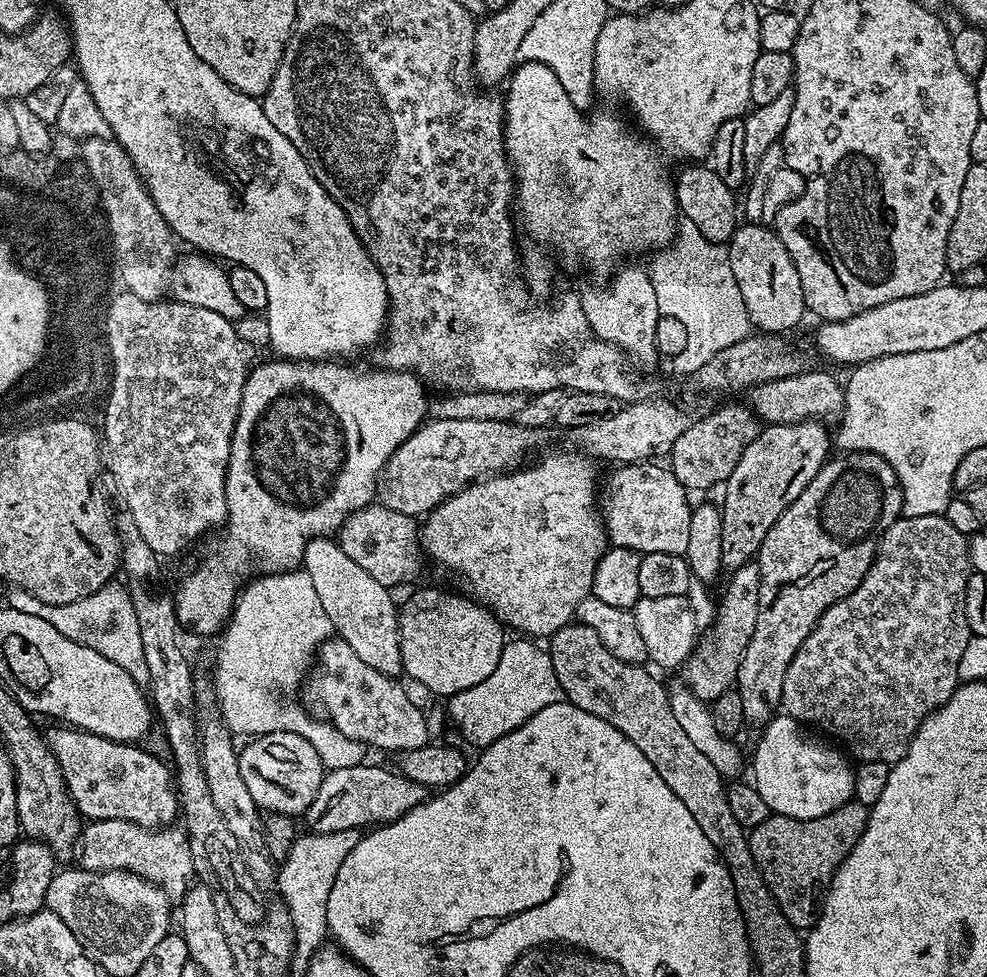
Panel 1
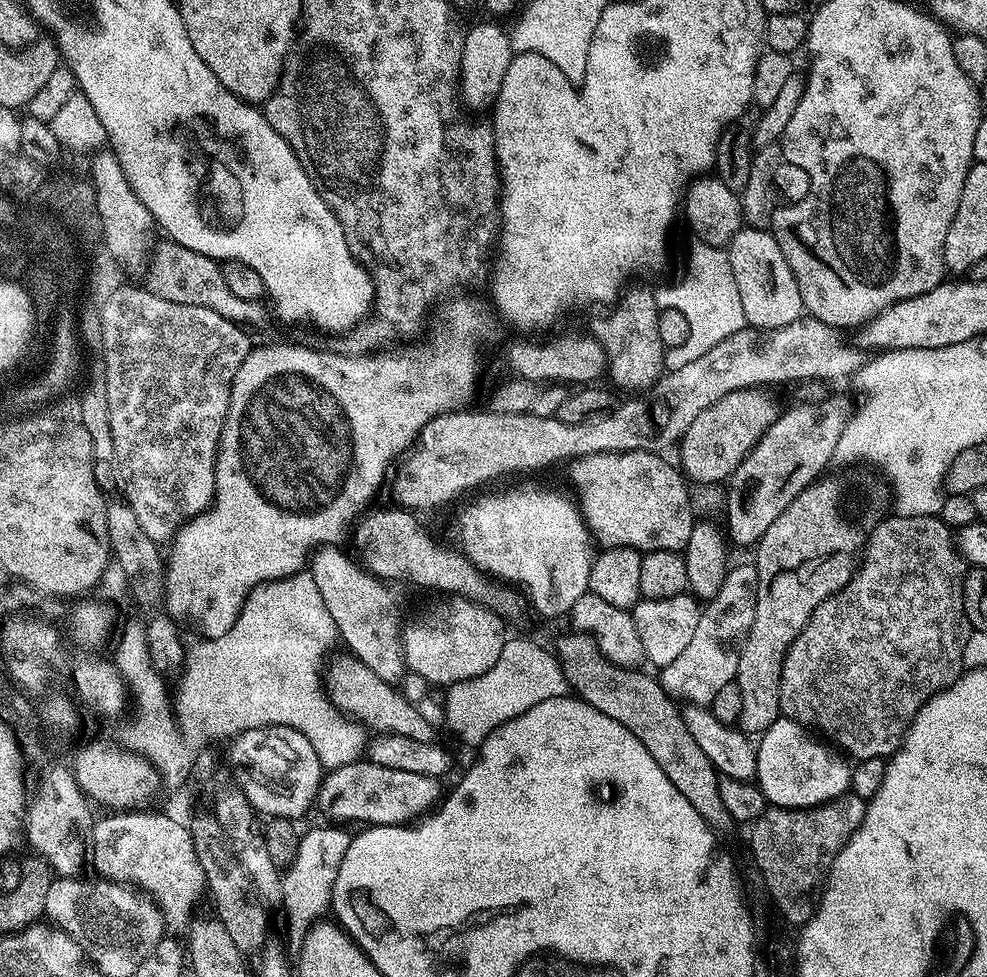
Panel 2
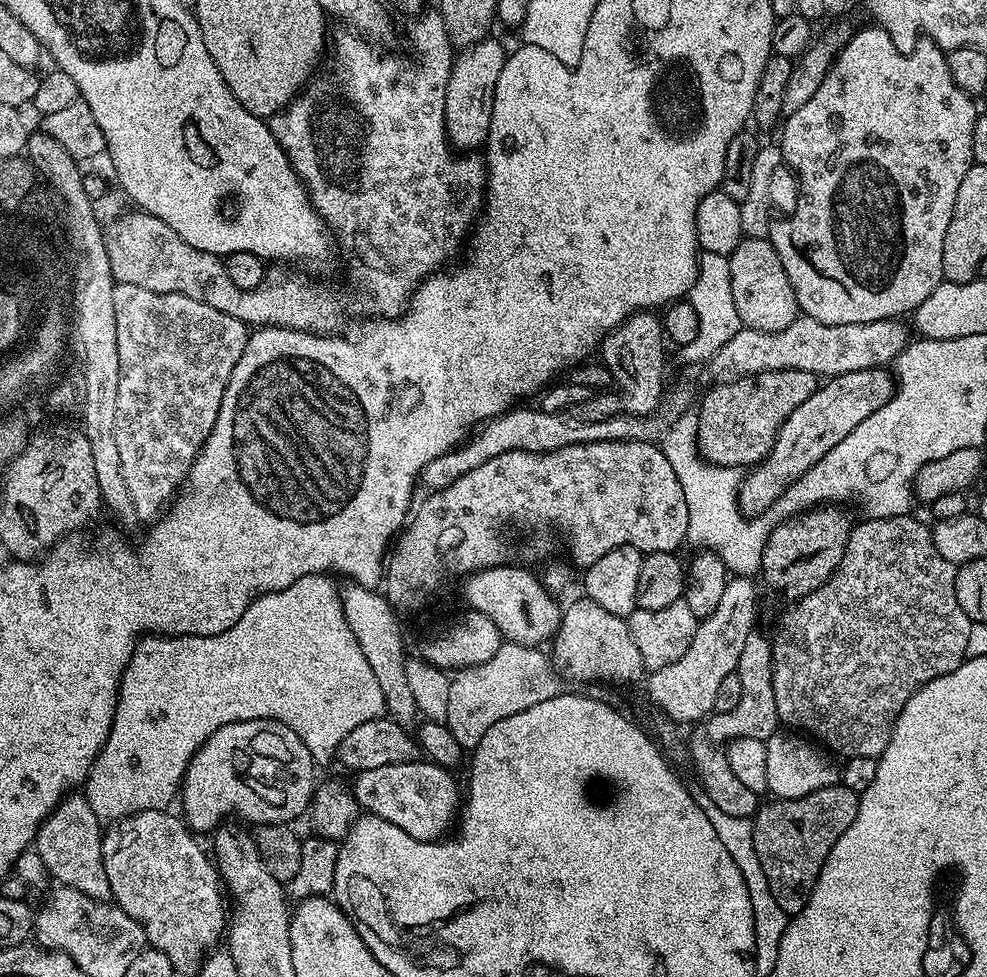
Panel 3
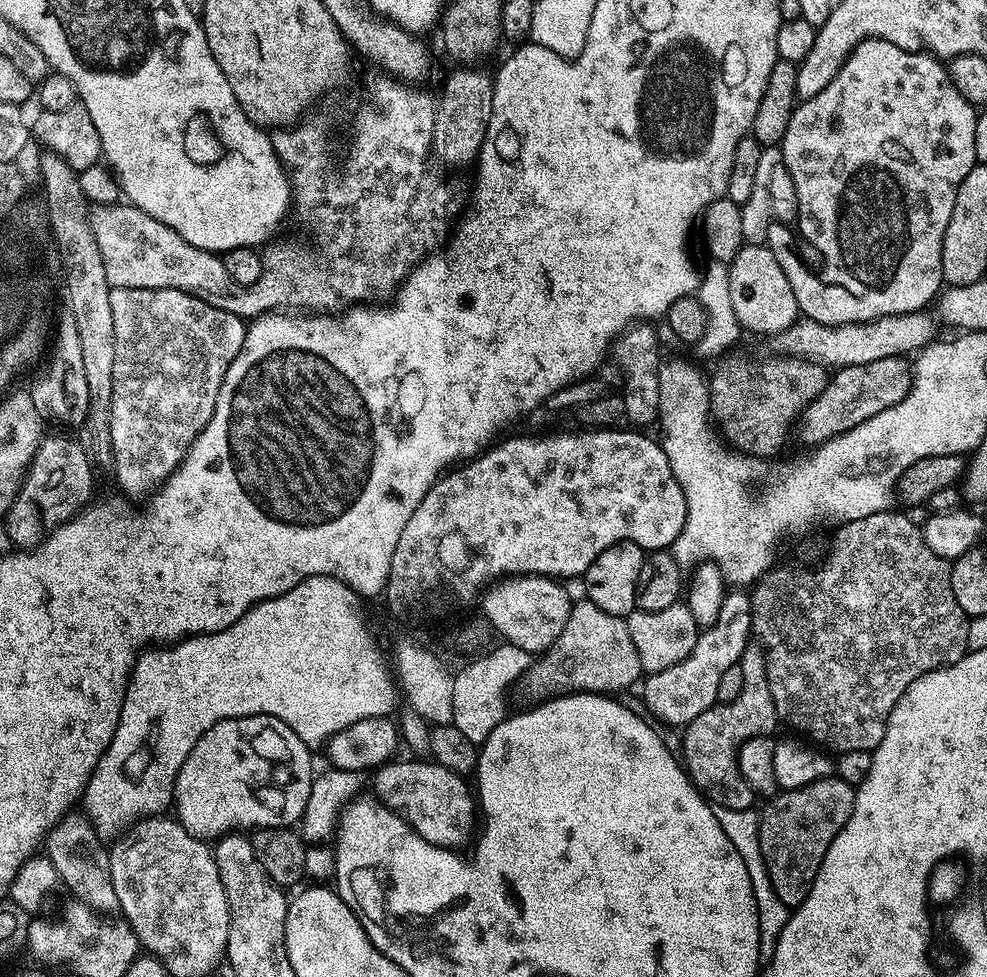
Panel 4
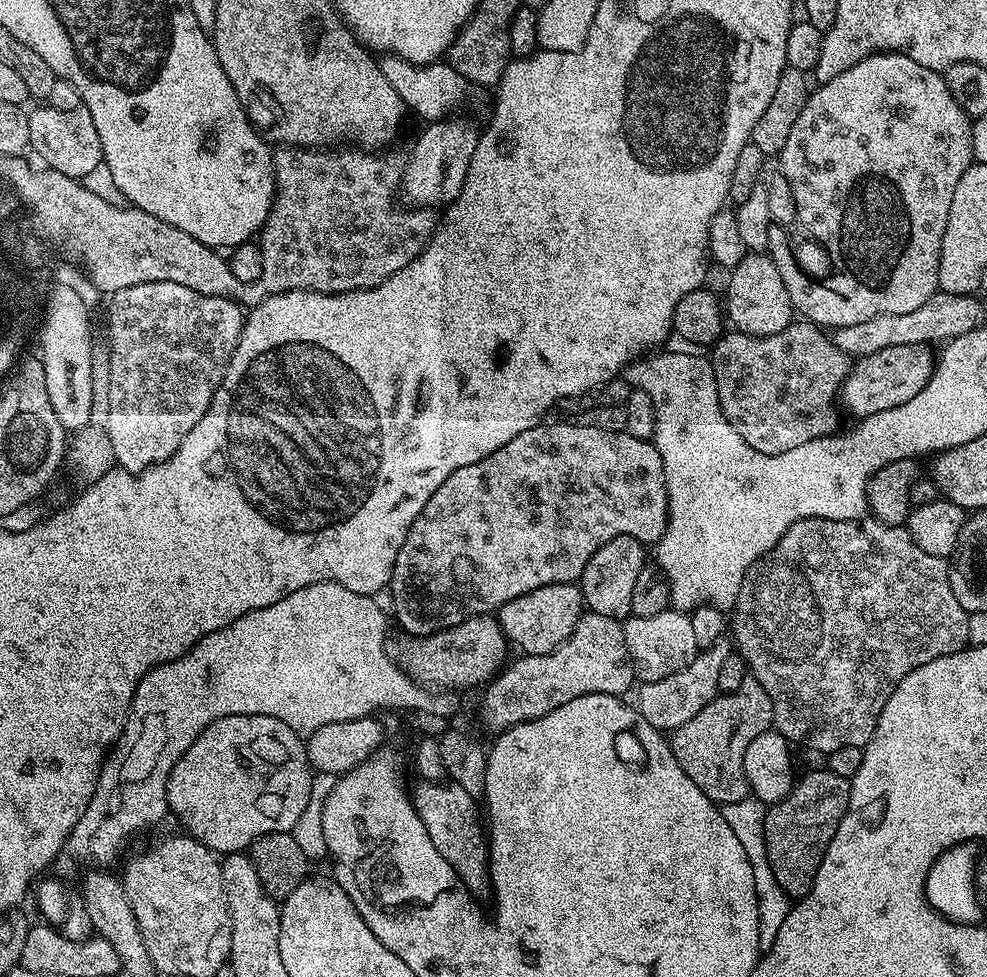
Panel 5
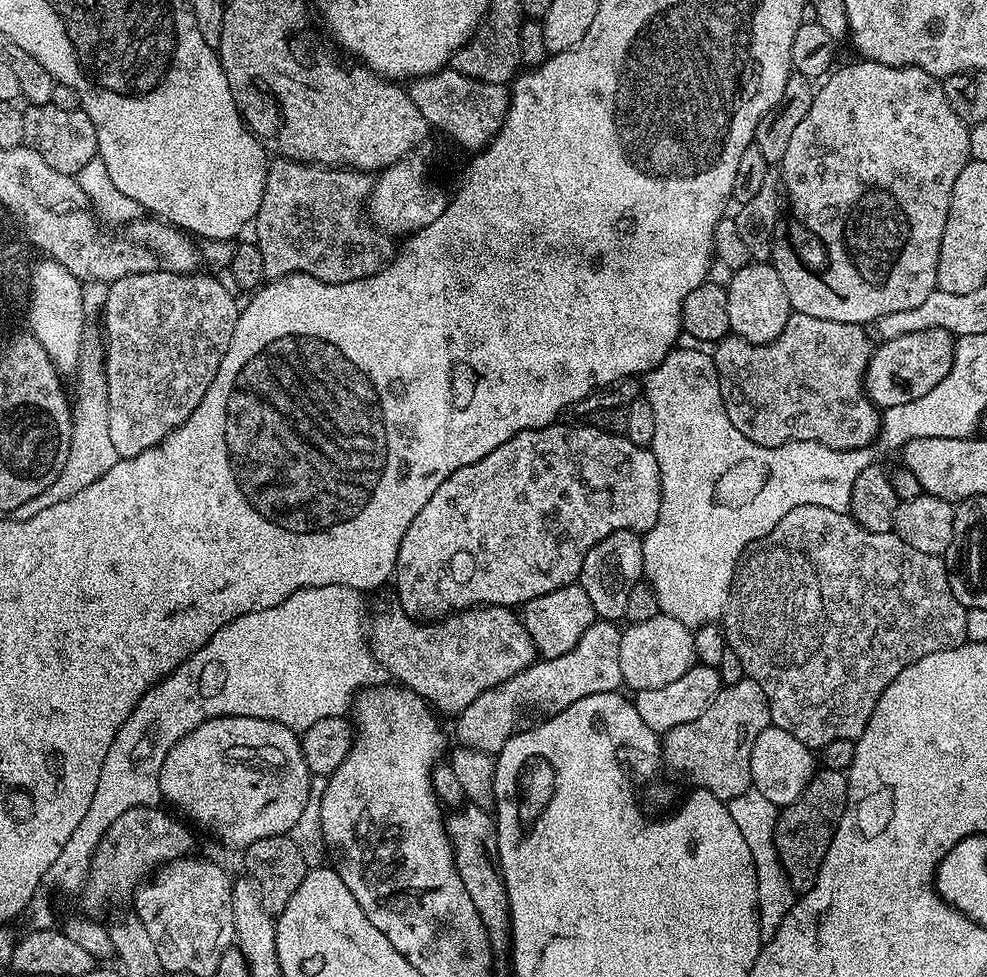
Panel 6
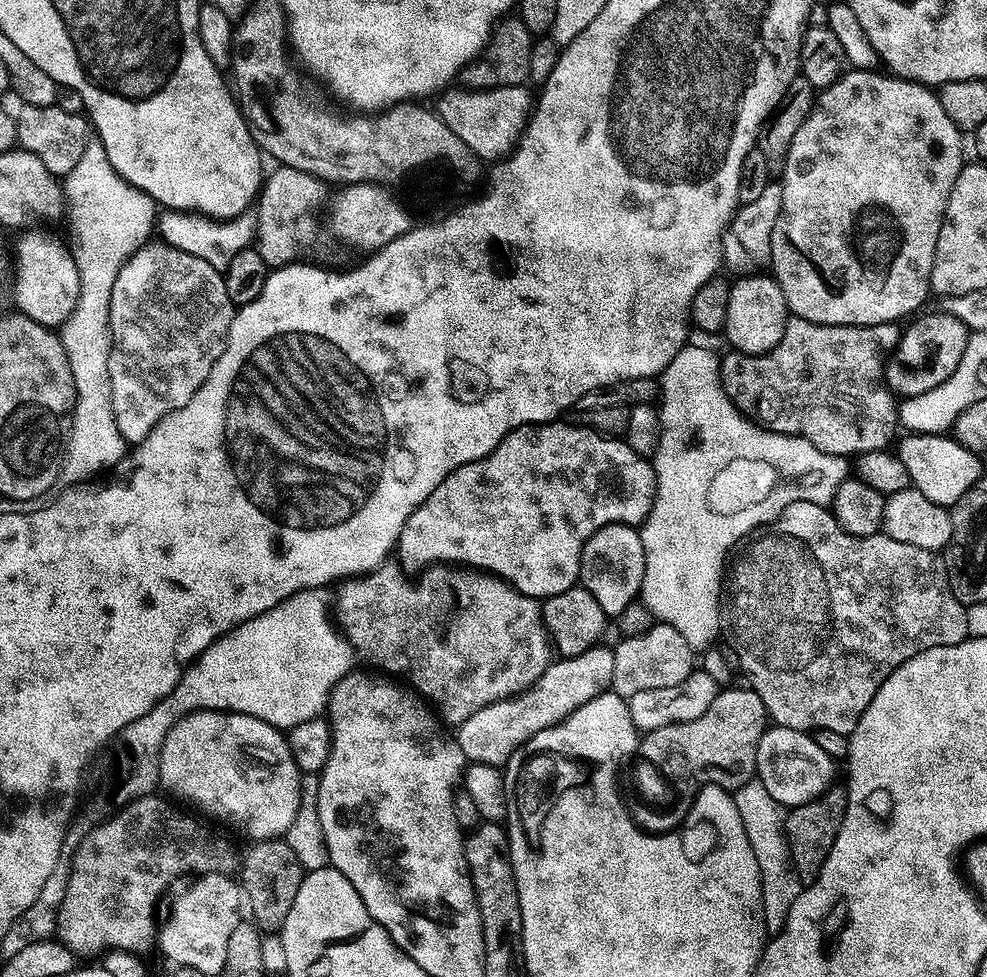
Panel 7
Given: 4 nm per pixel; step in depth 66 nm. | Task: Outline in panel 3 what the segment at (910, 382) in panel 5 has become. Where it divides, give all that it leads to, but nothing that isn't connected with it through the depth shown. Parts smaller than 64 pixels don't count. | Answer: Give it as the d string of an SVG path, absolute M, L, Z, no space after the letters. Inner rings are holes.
M884 366L867 368L866 370L850 370L841 376L825 379L817 387L816 392L810 394L810 398L806 398L806 402L802 402L802 406L798 406L798 410L794 410L794 414L790 414L790 418L786 418L786 422L780 427L774 446L768 451L768 455L749 471L752 472L749 476L747 473L741 479L740 511L745 514L764 514L767 508L771 509L776 501L783 496L786 489L802 474L806 474L806 470L813 468L831 448L838 446L838 442L842 442L842 438L846 438L846 434L850 434L850 430L854 430L854 426L866 422L866 418L870 418L870 414L874 414L882 406L886 406L886 402L890 402L897 387L898 384L893 373Z

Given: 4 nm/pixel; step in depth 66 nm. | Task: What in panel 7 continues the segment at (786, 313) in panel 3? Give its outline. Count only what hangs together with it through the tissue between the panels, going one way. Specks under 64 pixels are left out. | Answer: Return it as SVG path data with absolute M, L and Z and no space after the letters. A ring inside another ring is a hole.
M753 274L751 276L739 277L731 285L729 290L729 306L726 310L726 320L723 329L723 335L728 335L728 340L733 349L737 352L745 352L746 354L762 354L768 352L774 346L778 346L778 342L782 338L782 334L786 330L786 322L790 315L788 303L782 294L782 290L778 286L778 282L771 275Z

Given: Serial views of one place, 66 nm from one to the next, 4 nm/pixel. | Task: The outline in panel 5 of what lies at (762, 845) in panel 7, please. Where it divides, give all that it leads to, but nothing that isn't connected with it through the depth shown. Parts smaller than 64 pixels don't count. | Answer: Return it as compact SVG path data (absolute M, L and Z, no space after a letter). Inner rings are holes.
M749 795L742 798L742 802L730 802L723 805L722 811L726 818L726 826L734 830L742 850L746 850L746 858L750 858L750 870L754 870L754 890L758 894L758 942L761 953L774 946L774 938L778 930L782 930L782 922L786 922L786 914L790 914L793 901L778 886L778 878L774 878L774 870L770 870L770 858L766 858L766 834L764 833L764 819L769 805Z

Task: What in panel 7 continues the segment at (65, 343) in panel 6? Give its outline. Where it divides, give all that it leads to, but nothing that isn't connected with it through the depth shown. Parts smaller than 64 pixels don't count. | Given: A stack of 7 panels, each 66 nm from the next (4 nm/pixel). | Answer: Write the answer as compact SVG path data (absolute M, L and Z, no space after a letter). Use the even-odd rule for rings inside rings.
M48 234L26 236L26 246L16 251L21 256L21 269L14 272L14 294L16 290L16 304L20 307L17 309L23 315L56 330L70 318L78 302L80 283L75 255L67 252L54 238Z

